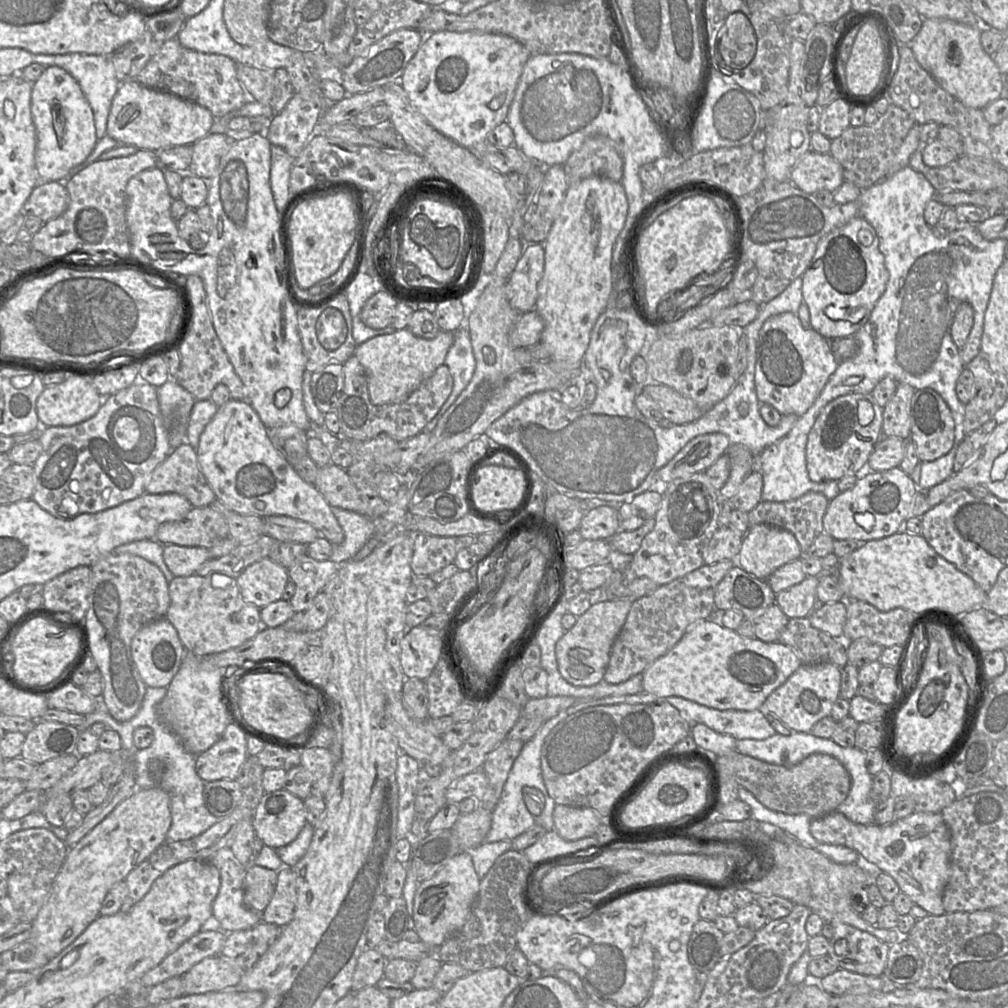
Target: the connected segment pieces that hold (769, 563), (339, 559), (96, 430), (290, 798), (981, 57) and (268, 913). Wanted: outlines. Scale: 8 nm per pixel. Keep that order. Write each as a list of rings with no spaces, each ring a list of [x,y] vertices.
[[[757,524],[744,535],[736,563],[760,580],[802,555],[795,536],[782,528]]]
[[[331,507],[344,533],[344,541],[333,545],[330,560],[339,564],[350,560],[375,534],[373,520],[358,513]]]
[[[136,378],[133,385],[115,394],[103,396],[98,412],[88,420],[73,426],[48,427],[39,441],[42,453],[32,465],[35,488],[31,499],[60,519],[97,513],[144,494],[152,472],[172,450],[157,388],[141,378]]]
[[[285,789],[265,793],[252,817],[255,835],[273,849],[294,841],[305,824],[304,800]]]
[[[926,18],[909,46],[918,63],[949,94],[966,107],[984,109],[1006,93],[1006,81],[993,56],[985,52],[980,36],[983,26],[971,26],[949,19]]]
[[[283,865],[277,872],[273,897],[261,914],[262,922],[286,926],[293,919],[296,903],[296,875],[292,867]]]

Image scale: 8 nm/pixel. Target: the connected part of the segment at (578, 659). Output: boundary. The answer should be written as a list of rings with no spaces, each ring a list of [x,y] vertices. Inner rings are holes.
[[[595,599],[589,609],[577,617],[574,626],[565,631],[555,645],[555,655],[559,672],[567,682],[575,686],[592,686],[603,680],[612,645],[633,601]]]

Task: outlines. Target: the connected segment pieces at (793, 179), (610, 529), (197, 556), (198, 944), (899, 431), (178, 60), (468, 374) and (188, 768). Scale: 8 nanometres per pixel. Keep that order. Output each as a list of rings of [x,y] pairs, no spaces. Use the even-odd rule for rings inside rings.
[[[812,150],[797,162],[790,174],[790,182],[809,194],[819,190],[834,193],[844,181],[842,166],[830,153]]]
[[[603,505],[585,512],[578,528],[583,539],[609,540],[619,529],[619,505]]]
[[[166,544],[163,559],[175,577],[182,577],[194,574],[204,562],[211,559],[211,555],[209,549],[204,547]]]
[[[200,930],[147,971],[139,981],[152,988],[167,979],[181,977],[204,958],[219,955],[225,937],[226,933],[221,930]]]
[[[898,384],[896,392],[883,408],[882,437],[910,439],[911,401],[915,390],[909,384]]]
[[[176,37],[161,46],[135,80],[149,88],[169,92],[203,106],[216,119],[238,110],[248,100],[237,78],[237,67],[238,64],[227,56],[185,48]]]
[[[462,326],[454,332],[454,341],[444,361],[453,378],[453,389],[436,416],[423,428],[423,433],[431,433],[443,414],[456,401],[461,392],[469,384],[475,371],[475,358],[466,327]]]
[[[147,686],[146,692],[145,692],[145,695],[144,695],[144,698],[143,698],[143,701],[142,701],[142,704],[141,704],[139,710],[137,711],[137,713],[130,720],[124,721],[124,722],[117,721],[108,712],[105,704],[102,701],[102,694],[101,694],[101,699],[98,699],[98,707],[93,712],[88,713],[88,714],[85,715],[85,722],[82,725],[82,728],[80,728],[80,730],[81,729],[88,729],[88,728],[90,728],[90,726],[92,724],[94,724],[95,722],[101,722],[101,723],[103,723],[107,727],[107,729],[114,730],[114,731],[116,731],[120,735],[120,738],[121,738],[121,750],[126,753],[127,760],[128,759],[131,759],[133,761],[134,765],[135,765],[135,769],[136,769],[136,788],[137,789],[144,789],[144,788],[158,787],[158,788],[161,788],[162,790],[166,791],[169,794],[169,796],[170,796],[171,826],[170,826],[169,831],[167,833],[166,841],[179,841],[179,840],[189,839],[189,838],[192,838],[192,837],[195,837],[195,836],[198,836],[198,835],[202,834],[209,827],[211,827],[213,824],[215,824],[216,822],[218,822],[219,819],[216,816],[213,816],[208,811],[208,809],[206,808],[206,806],[204,804],[203,788],[204,788],[204,782],[205,781],[203,781],[199,777],[199,775],[197,774],[197,772],[195,770],[195,760],[196,760],[196,756],[197,755],[194,755],[194,754],[192,754],[192,753],[190,753],[190,752],[188,752],[188,751],[185,750],[185,748],[183,747],[183,744],[182,744],[181,740],[179,739],[179,737],[177,736],[177,734],[172,730],[172,728],[167,723],[165,723],[162,720],[162,718],[158,714],[158,705],[160,704],[160,702],[162,701],[162,699],[166,695],[166,692],[167,692],[167,687],[150,687],[150,686]],[[141,726],[147,726],[147,727],[150,727],[153,730],[153,735],[154,735],[153,741],[150,744],[150,746],[148,746],[147,748],[144,748],[144,749],[135,749],[134,748],[134,744],[133,744],[133,732],[134,732],[134,730],[136,728],[141,727]],[[157,762],[161,762],[163,764],[163,770],[156,771],[156,763]]]

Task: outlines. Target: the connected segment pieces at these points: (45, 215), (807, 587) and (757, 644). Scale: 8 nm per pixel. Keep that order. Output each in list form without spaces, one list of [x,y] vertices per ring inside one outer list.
[[[39,182],[23,205],[22,214],[36,216],[44,223],[62,215],[69,205],[64,182]]]
[[[806,576],[802,582],[777,593],[775,604],[789,619],[807,617],[813,610],[818,584],[818,576]]]
[[[704,619],[690,627],[679,642],[648,666],[643,674],[643,691],[658,697],[679,696],[719,710],[758,709],[803,663],[796,653],[780,642],[763,642],[740,636],[734,630]]]

